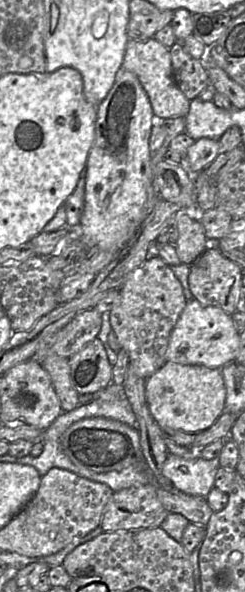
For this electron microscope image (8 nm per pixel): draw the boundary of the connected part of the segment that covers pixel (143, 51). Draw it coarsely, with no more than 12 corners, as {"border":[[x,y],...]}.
{"border":[[129,40],[121,68],[137,76],[155,119],[186,117],[168,47]]}

